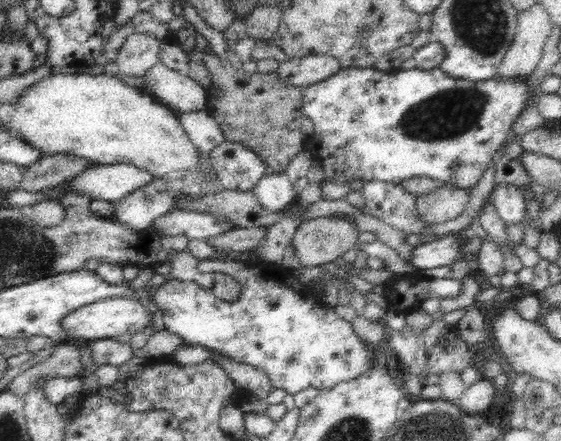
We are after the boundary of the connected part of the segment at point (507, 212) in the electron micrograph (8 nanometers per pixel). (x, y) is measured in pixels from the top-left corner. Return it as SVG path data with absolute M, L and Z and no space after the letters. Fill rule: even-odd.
M502 183L494 187L491 195L493 206L503 222L509 225L525 224L527 219L526 197L517 186Z

